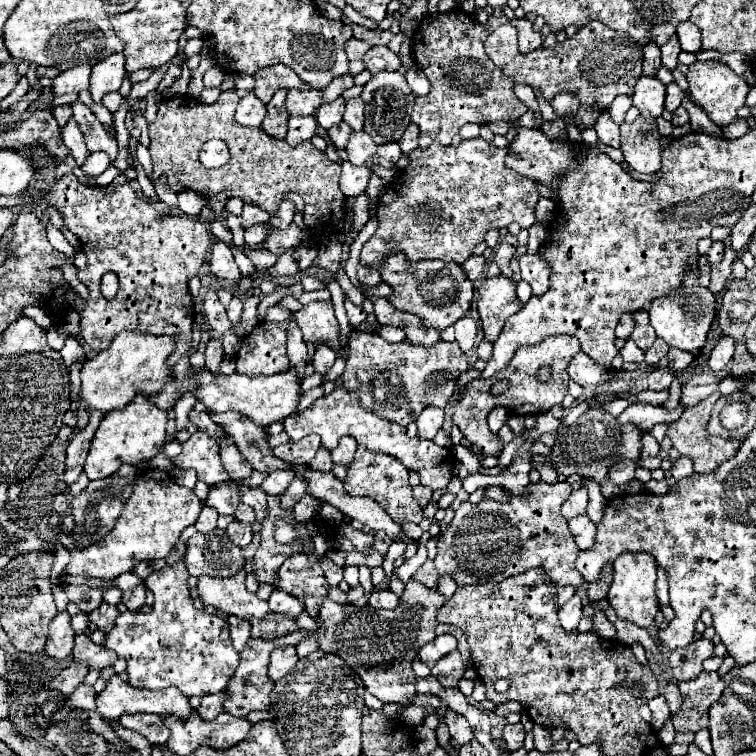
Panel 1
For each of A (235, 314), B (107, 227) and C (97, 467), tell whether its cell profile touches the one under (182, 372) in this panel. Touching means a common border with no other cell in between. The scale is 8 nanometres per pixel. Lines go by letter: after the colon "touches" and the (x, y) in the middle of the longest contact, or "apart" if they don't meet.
A: apart
B: touches (179, 360)
C: touches (156, 405)

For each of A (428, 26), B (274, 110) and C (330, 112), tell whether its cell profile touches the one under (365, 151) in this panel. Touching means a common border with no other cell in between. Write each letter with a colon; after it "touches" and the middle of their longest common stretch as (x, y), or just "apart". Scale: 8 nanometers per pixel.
A: apart
B: apart
C: apart

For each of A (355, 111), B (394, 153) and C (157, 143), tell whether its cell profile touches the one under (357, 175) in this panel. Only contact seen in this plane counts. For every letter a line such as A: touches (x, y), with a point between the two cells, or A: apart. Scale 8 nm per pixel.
A: apart
B: apart
C: touches (338, 183)

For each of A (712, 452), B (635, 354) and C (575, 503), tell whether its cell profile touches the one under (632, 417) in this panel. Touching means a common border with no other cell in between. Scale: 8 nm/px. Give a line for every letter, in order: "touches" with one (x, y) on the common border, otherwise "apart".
A: touches (679, 416)
B: apart
C: apart

